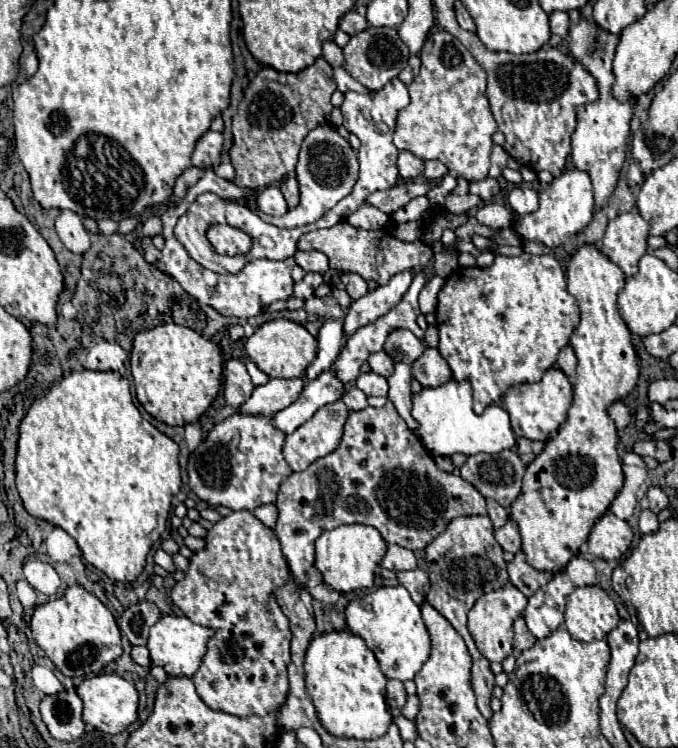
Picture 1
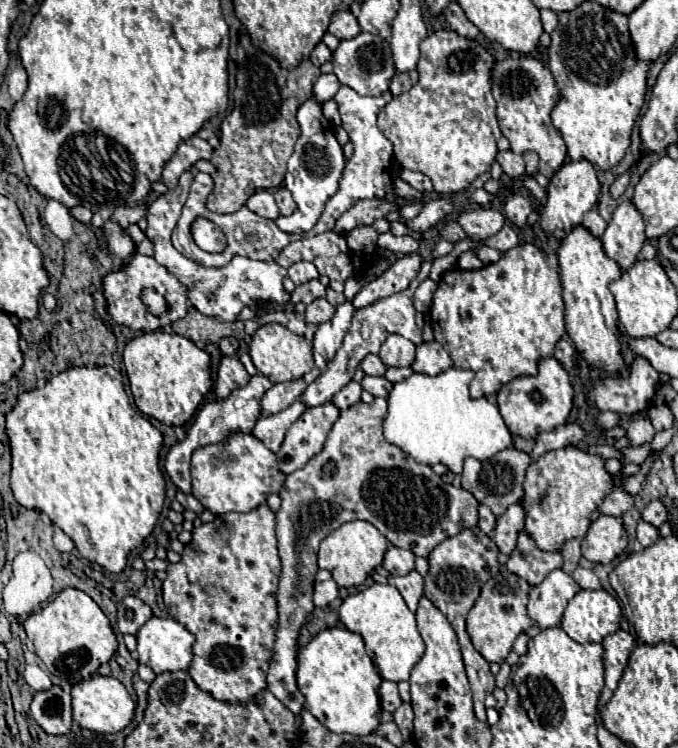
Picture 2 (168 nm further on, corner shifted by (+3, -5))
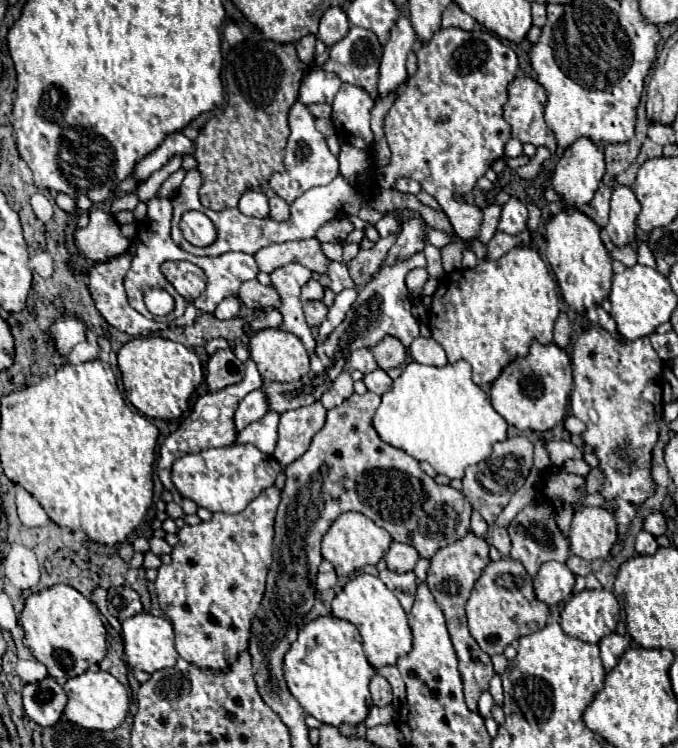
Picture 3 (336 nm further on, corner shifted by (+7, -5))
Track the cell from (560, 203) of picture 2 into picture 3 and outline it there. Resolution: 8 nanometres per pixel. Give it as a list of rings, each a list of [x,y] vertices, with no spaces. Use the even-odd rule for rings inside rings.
[[[578,138],[560,156],[560,160],[556,164],[556,170],[554,170],[554,176],[552,176],[552,186],[562,196],[562,204],[566,204],[566,210],[580,208],[580,206],[586,206],[592,200],[604,172],[606,172],[606,166],[604,166],[604,150],[602,150],[602,146],[598,146],[590,138]]]

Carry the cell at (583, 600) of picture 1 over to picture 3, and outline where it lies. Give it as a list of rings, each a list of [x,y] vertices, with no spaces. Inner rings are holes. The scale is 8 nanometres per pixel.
[[[582,590],[572,596],[562,614],[562,630],[578,640],[598,644],[600,638],[616,630],[620,616],[620,604],[608,590]]]

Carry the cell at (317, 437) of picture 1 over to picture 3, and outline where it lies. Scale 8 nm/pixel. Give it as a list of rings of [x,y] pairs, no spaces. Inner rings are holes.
[[[320,402],[296,410],[286,410],[280,414],[278,442],[272,456],[280,462],[282,468],[292,464],[308,450],[310,440],[324,426],[324,420],[326,408]]]

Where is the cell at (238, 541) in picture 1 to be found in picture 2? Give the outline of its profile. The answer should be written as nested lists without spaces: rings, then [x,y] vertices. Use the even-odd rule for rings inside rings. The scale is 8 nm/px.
[[[264,504],[248,514],[238,514],[238,512],[228,512],[222,516],[216,516],[216,520],[212,524],[202,524],[198,528],[192,530],[192,542],[186,544],[184,552],[182,552],[182,560],[178,564],[170,564],[166,570],[166,580],[164,580],[164,604],[166,610],[170,612],[170,616],[174,620],[178,620],[184,628],[188,628],[194,636],[196,642],[192,646],[194,650],[194,660],[190,664],[190,676],[192,680],[198,684],[200,690],[208,692],[212,698],[220,700],[220,702],[230,702],[230,704],[250,704],[254,702],[254,698],[264,692],[268,688],[266,684],[266,674],[270,668],[270,660],[274,656],[274,642],[276,642],[276,632],[278,632],[278,610],[276,610],[276,592],[278,592],[278,580],[282,574],[282,564],[280,564],[280,556],[278,556],[278,548],[276,548],[276,534],[274,534],[274,514],[270,512],[270,508]]]

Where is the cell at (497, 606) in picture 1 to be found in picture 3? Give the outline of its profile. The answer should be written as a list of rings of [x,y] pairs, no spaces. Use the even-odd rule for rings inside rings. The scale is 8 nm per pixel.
[[[500,558],[496,562],[490,562],[484,568],[482,576],[476,580],[472,596],[466,602],[466,614],[470,634],[476,638],[478,646],[486,654],[494,656],[502,654],[504,648],[510,646],[520,636],[544,628],[548,620],[548,606],[536,598],[534,582],[524,570],[524,566],[518,560]]]

